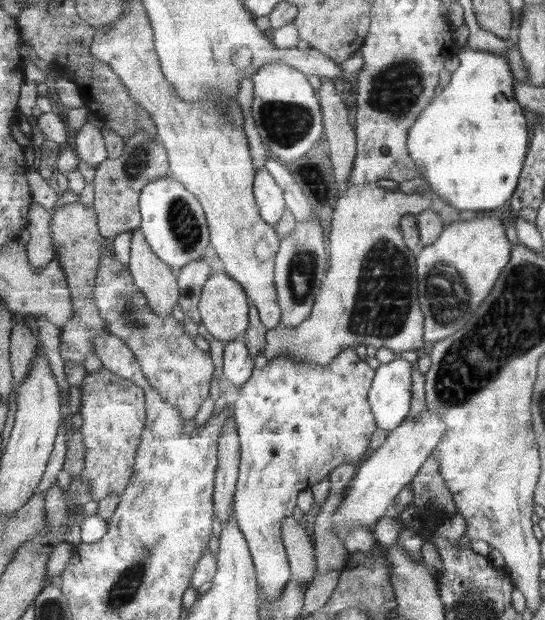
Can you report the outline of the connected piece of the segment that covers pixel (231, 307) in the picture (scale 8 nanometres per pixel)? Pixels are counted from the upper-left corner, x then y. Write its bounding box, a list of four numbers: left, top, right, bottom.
[199,273,251,343]

